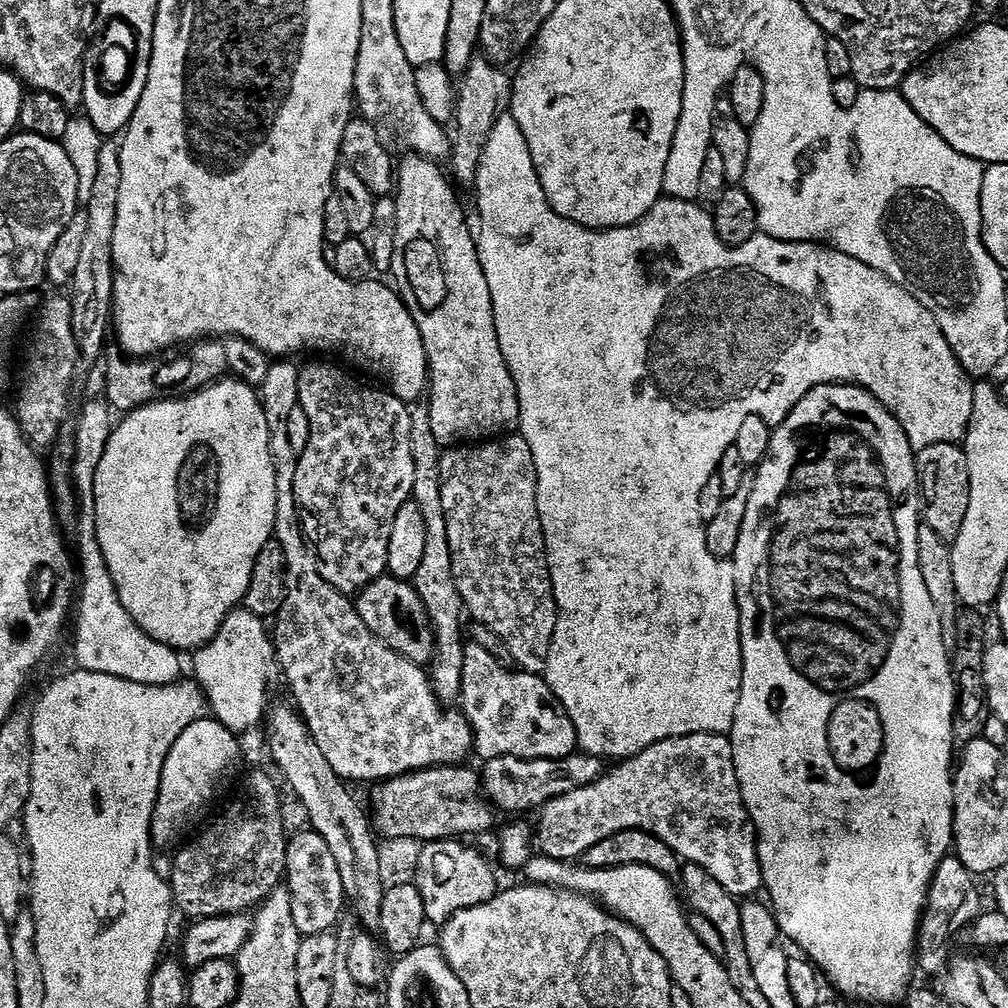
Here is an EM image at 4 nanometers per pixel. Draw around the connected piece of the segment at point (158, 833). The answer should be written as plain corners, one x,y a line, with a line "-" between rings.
215,718
199,720
194,722
194,726
186,726
186,730
182,730
182,738
174,742
166,758
166,766
162,766
162,782
152,815
152,843
157,849
168,848
176,843
179,845
189,835
187,832
211,810
212,803
216,800
216,792
231,786
232,779
240,768
240,744
236,740
239,740
237,733
222,726

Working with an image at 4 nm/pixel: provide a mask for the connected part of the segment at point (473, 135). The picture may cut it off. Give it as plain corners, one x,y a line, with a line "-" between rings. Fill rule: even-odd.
482,55
472,57
470,66
464,71
464,75
458,80
458,95
454,100
454,125
456,124
456,136
451,137
452,155
450,176
457,185
475,185
478,166
482,162
482,150
486,150
486,142
494,130
496,120
505,115
506,109
512,102
513,77
508,76
499,64
492,64

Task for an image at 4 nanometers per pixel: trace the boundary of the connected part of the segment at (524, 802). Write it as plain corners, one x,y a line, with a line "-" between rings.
573,754
573,755
567,756
566,758
558,758
557,760
527,760
526,758
496,757
493,760
487,761
487,763
483,765
483,767
485,768
484,768
484,772
482,768
482,791
485,797
487,797
487,799
491,801
491,803
495,805
497,809
502,808
506,812
532,812
533,811
532,813
535,813
537,810
543,808
546,802
550,802
551,800
553,800
554,798
558,798
562,794
570,794
570,790
578,790
582,786
590,786
590,782
594,782
595,780
597,780
598,777
604,775
606,771
605,761
601,759
601,757
590,756
587,754

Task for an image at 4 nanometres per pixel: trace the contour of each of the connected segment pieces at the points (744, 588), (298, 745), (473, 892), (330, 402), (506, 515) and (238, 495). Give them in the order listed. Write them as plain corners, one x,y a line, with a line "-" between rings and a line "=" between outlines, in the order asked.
823,384
794,410
780,424
775,425
772,441
764,460
755,469
756,476
752,480
750,502
746,502
746,518
742,522
742,534
738,534
738,546
731,561
734,566
734,582
736,583
736,601
740,611
740,697
738,710
734,714
734,726
730,733
734,766
738,774
738,782
742,790
742,798
746,810
756,827
756,849
762,866
764,879
763,891
768,892
770,909
780,927
781,937
785,941
793,940
795,947
803,952
817,968
823,979
829,985
833,984
844,996
852,1000
861,1000
864,1004
896,1004
908,999
912,983
912,971
918,968
918,933
922,923
924,909
928,906
928,889
936,877
938,866
944,857
953,851
954,841
954,749
952,746
952,719
956,713
956,677
952,675
952,658
950,649
942,638
942,622
938,618
938,610
934,610
934,602
926,590
926,582
922,582
922,570
918,570
918,530
922,527
922,493
920,490
920,475
916,472
916,452
910,446
898,418
878,402
864,388
857,388
855,384
=
291,703
275,704
266,712
268,752
277,770
284,775
285,782
292,787
293,794
300,799
308,815
310,828
330,846
342,876
345,897
356,907
355,919
361,925
364,923
369,933
379,933
378,930
382,928
382,910
386,906
386,889
379,865
378,836
370,823
369,813
360,809
359,802
348,789
351,787
340,779
334,766
326,762
326,754
318,750
318,742
314,742
308,723
299,711
=
459,839
433,840
425,843
418,859
415,891
419,892
424,907
424,919
429,925
443,926
455,912
474,906
482,906
496,897
496,872
480,852
471,848
471,843
=
308,364
300,368
300,381
298,382
298,394
300,395
299,409
303,416
310,418
310,442
304,452
299,453
298,474
294,478
294,494
300,507
300,520
304,534
308,538
309,545
319,563
322,578
330,582
339,592
345,594
359,593
370,582
385,575
388,570
388,555
390,554
390,530
394,530
394,517
398,510
412,500
412,487
414,486
414,458
410,455
410,426
412,414
409,405
392,395
387,390
379,392
376,388
363,388
356,384
351,376
351,371
343,372
332,364
=
509,434
487,442
476,442
471,446
452,446
441,455
440,481
442,482
442,510
446,510
446,534
450,537
450,558
454,562
454,578
460,591
460,600
464,604
467,615
475,623
486,626
506,642
506,650
510,650
517,669
543,673
552,639
556,633
556,599
552,593
552,579
548,569
548,555
544,552
544,535
538,514
538,478
534,466
534,454
530,454
530,446
526,446
524,437
519,434
=
225,378
179,400
142,406
121,420
112,429
94,478
98,542
118,596
134,622
150,638
191,653
211,642
225,618
241,607
254,562
278,527
276,471
264,405
257,389

